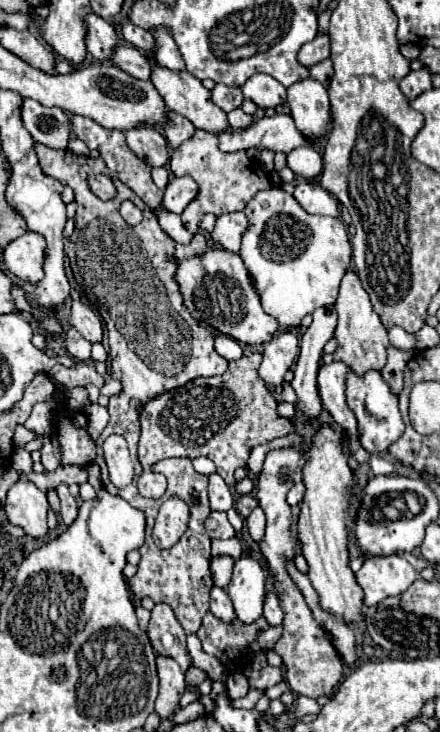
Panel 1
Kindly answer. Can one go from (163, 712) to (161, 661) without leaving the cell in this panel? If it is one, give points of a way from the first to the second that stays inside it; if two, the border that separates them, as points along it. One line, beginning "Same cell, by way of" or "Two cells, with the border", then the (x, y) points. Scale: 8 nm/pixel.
Same cell, by way of (165, 687)

